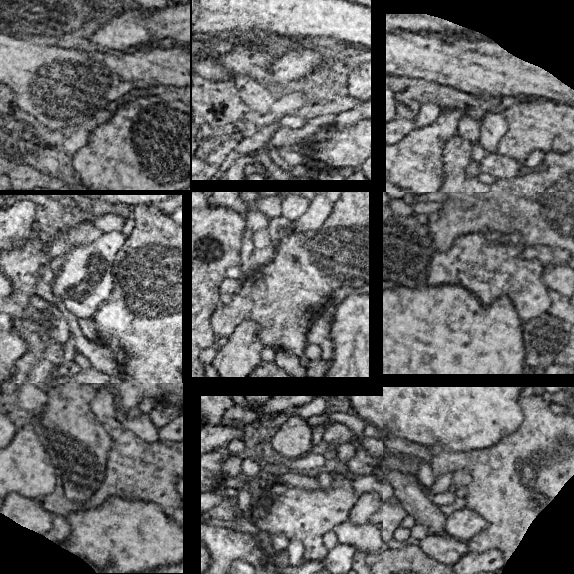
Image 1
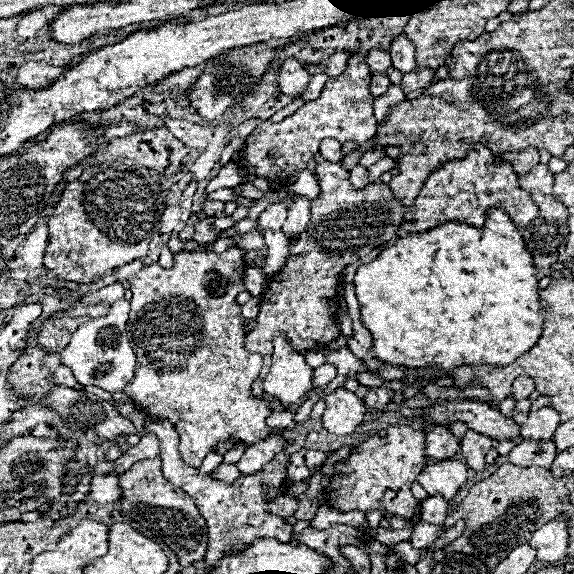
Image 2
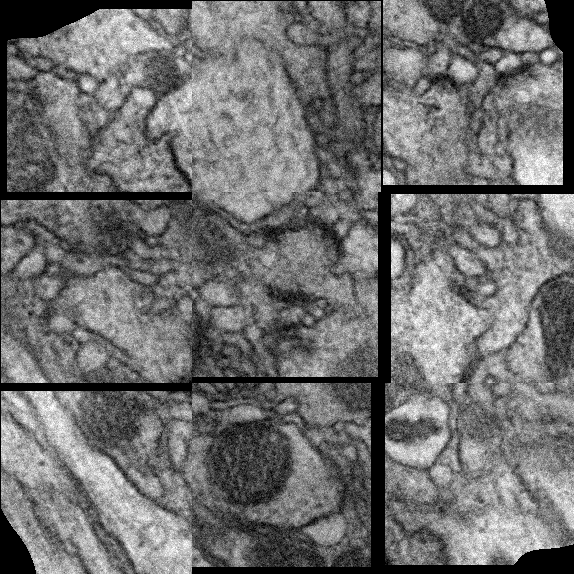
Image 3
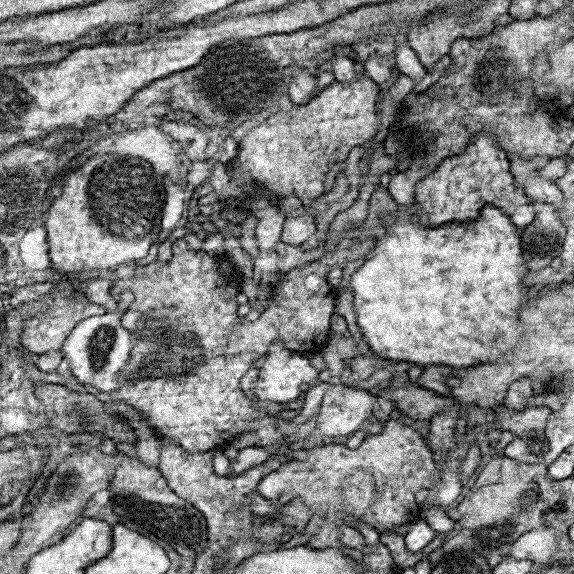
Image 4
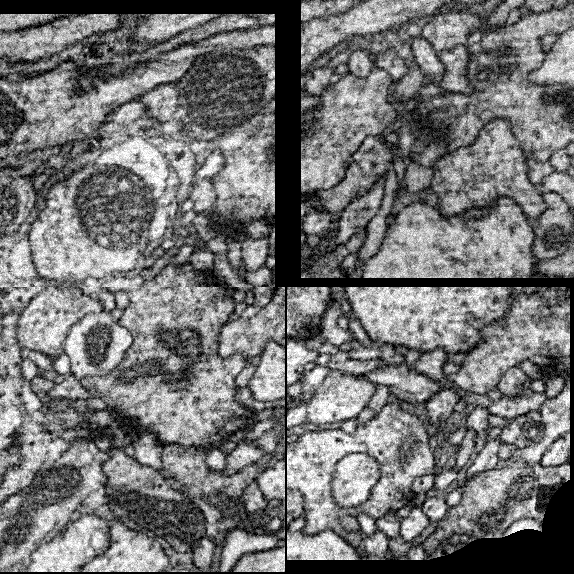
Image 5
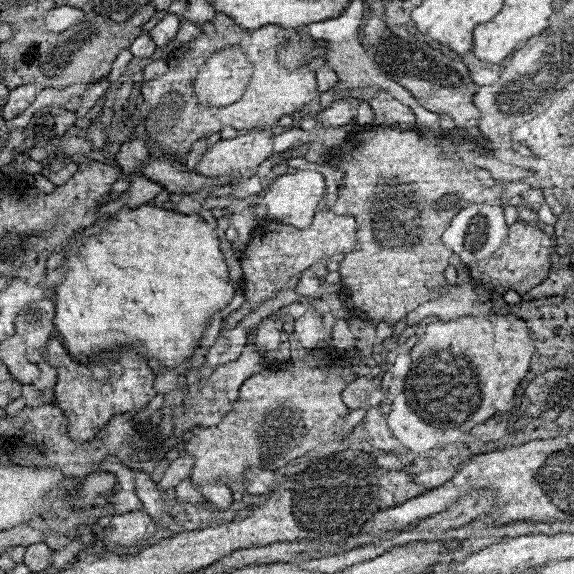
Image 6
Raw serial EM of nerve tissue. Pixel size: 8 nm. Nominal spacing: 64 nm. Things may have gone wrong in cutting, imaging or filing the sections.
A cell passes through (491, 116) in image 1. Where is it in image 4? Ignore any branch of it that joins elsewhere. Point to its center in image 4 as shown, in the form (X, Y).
(409, 63)

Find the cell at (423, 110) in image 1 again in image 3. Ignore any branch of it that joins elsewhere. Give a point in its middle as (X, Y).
(63, 322)

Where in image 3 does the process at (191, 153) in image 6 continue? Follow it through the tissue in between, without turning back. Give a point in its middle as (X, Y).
(359, 159)

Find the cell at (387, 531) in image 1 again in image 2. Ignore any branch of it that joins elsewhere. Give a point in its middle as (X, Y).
(475, 445)

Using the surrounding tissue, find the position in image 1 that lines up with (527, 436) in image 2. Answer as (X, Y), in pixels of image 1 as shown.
(443, 525)

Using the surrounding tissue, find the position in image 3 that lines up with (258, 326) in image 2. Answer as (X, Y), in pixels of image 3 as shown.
(328, 295)

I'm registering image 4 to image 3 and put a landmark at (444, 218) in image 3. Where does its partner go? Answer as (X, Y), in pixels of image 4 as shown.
(301, 452)

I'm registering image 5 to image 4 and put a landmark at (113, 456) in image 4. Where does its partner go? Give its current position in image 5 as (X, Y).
(110, 453)

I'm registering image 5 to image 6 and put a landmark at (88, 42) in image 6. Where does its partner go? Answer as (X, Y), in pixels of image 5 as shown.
(490, 511)

